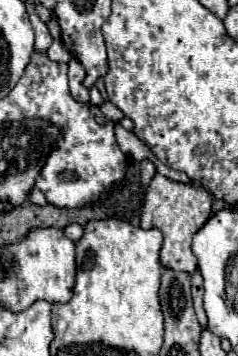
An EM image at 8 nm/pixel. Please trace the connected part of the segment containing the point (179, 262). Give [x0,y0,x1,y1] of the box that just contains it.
[140,173,212,273]

